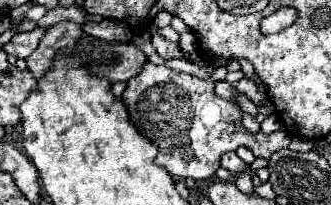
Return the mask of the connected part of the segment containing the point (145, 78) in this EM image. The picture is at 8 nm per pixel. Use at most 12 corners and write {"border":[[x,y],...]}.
{"border":[[149,60],[123,102],[175,180],[213,178],[221,156],[287,148],[255,136],[211,80]]}

